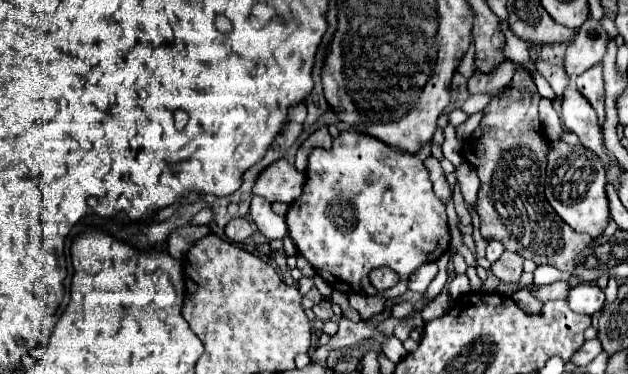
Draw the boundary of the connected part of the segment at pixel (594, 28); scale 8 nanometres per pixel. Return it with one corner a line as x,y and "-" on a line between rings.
590,18
578,30
574,42
568,46
564,54
564,72
570,78
576,78
588,68
600,64
606,54
606,42
608,42
606,30
598,20

